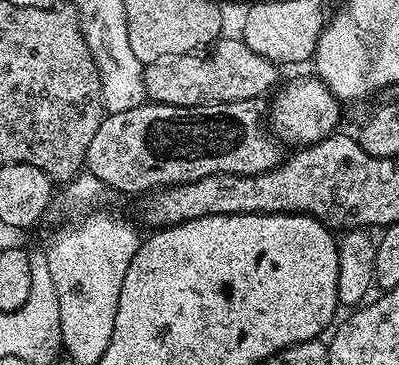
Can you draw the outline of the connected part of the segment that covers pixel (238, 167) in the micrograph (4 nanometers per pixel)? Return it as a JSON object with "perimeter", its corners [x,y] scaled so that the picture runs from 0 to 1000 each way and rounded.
{"perimeter":[[[644,274],[486,293],[358,282],[258,318],[251,348],[241,348],[241,370],[231,370],[231,392],[221,392],[213,471],[238,485],[248,510],[268,507],[296,529],[363,534],[391,518],[419,518],[424,507],[481,501],[521,479],[642,479],[687,463],[712,438],[709,400],[682,373],[669,334],[667,342],[657,334],[647,285]]]}

